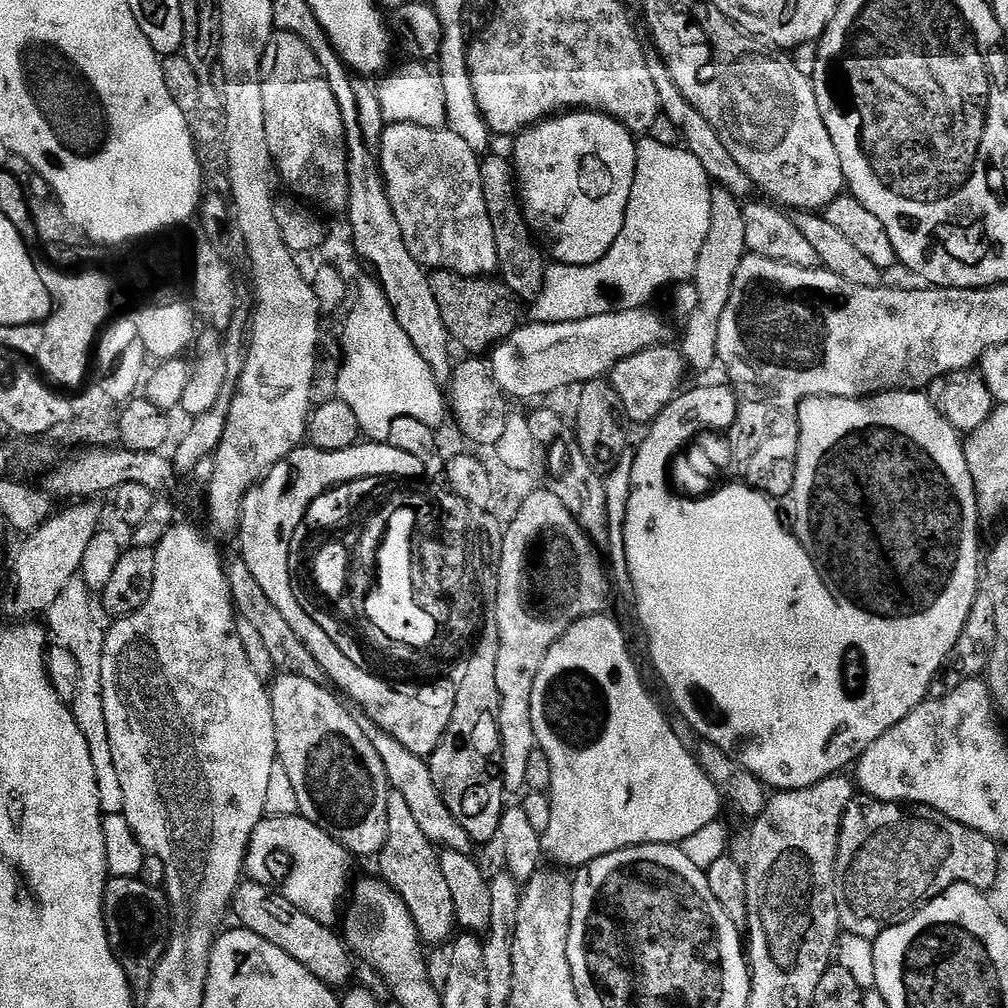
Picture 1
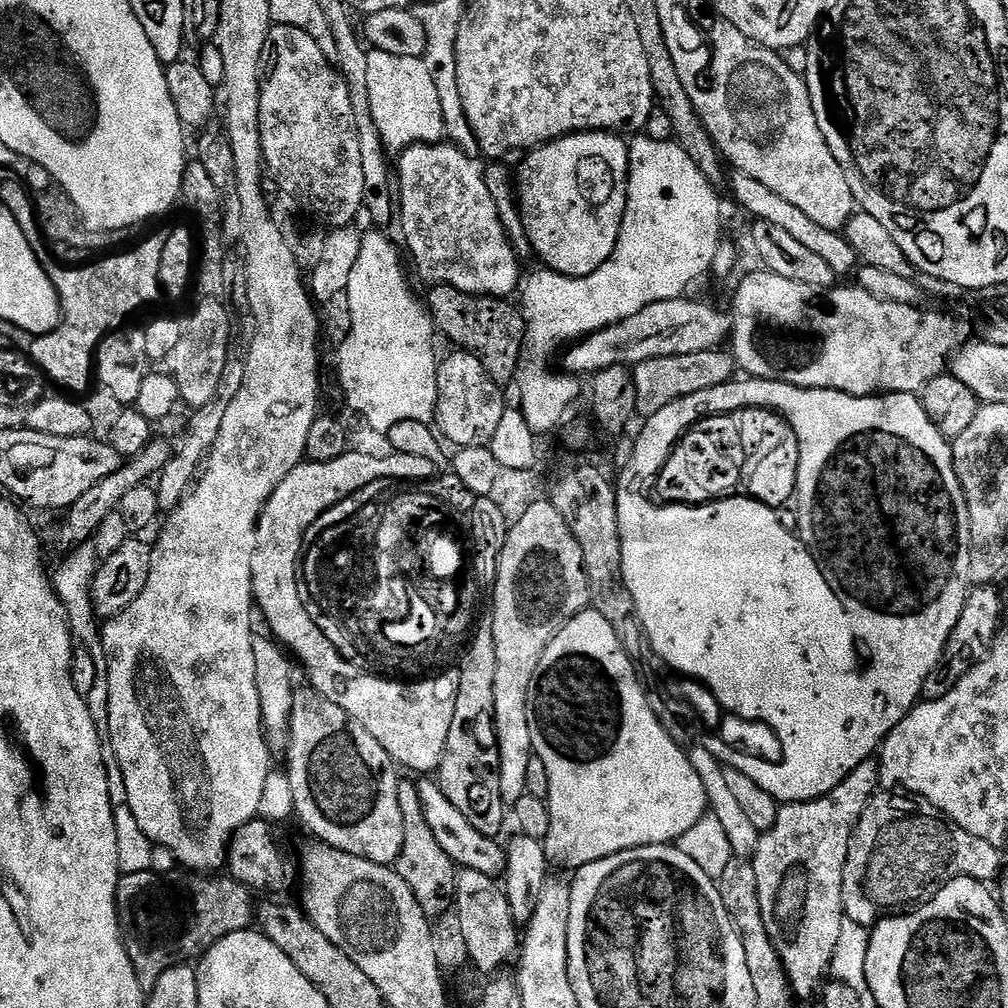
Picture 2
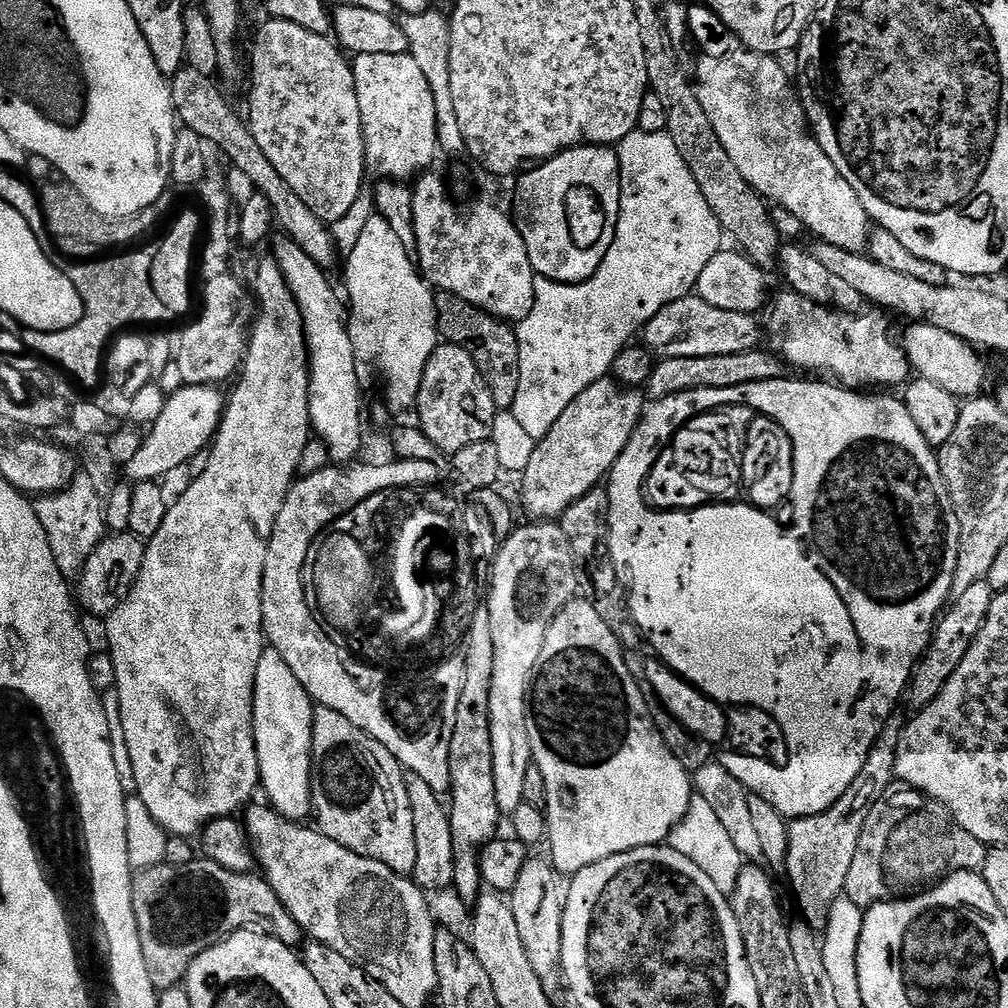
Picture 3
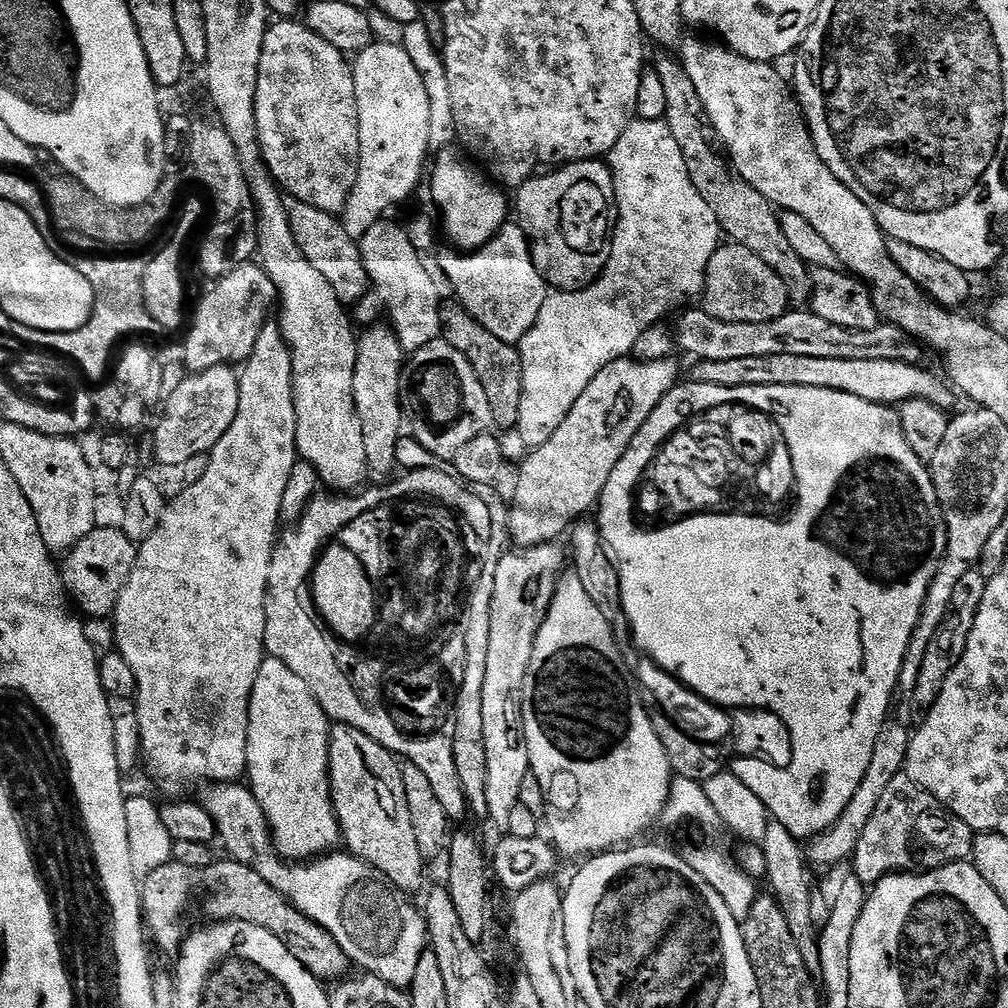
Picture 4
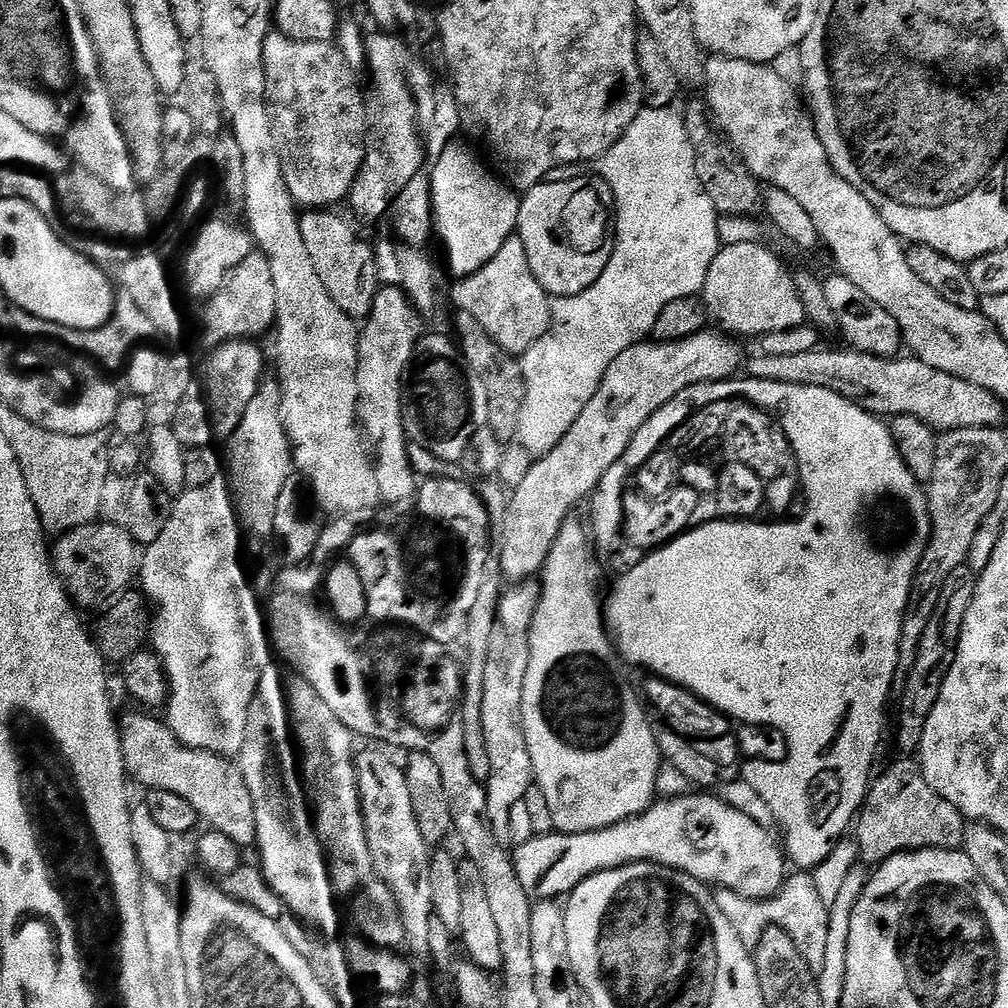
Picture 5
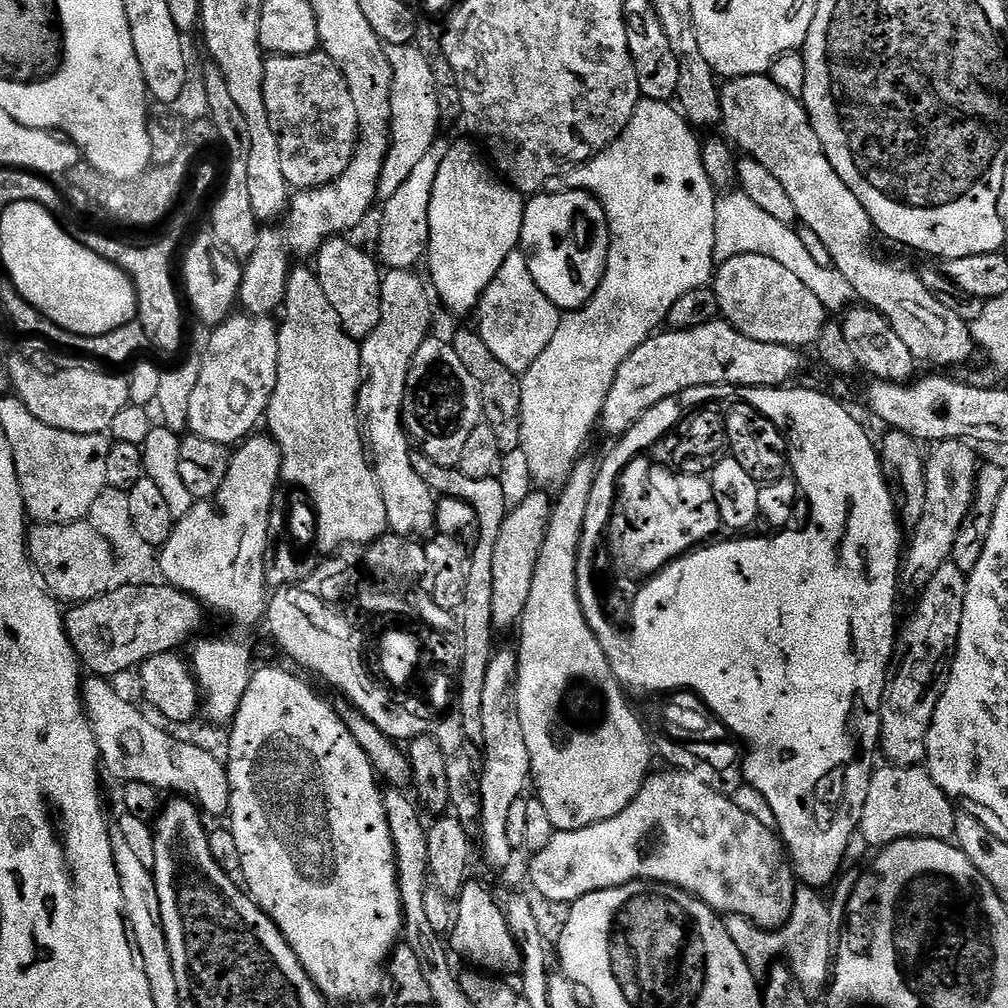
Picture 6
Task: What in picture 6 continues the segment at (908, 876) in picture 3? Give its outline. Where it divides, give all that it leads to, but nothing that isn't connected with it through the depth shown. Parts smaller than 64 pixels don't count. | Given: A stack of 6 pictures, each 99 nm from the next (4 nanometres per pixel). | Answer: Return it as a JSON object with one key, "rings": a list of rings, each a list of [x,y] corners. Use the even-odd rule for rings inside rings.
{"rings":[[[883,766],[884,768],[877,767],[873,771],[870,778],[870,790],[866,790],[866,806],[862,806],[862,818],[860,819],[860,827],[858,829],[859,835],[864,835],[864,840],[868,844],[873,844],[873,849],[879,850],[889,844],[898,842],[899,840],[946,840],[951,841],[956,831],[956,813],[957,809],[952,808],[953,801],[937,786],[934,778],[930,778],[927,767],[917,766],[915,768],[898,768],[895,766]]]}

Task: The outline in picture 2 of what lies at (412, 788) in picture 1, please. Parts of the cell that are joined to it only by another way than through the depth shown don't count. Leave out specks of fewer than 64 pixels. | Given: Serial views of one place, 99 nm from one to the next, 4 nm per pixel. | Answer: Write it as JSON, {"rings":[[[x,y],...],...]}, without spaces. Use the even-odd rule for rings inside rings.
{"rings":[[[424,778],[418,787],[418,799],[420,801],[420,811],[422,818],[430,826],[430,830],[434,834],[434,838],[442,850],[446,850],[446,854],[450,854],[450,858],[461,869],[469,868],[470,870],[478,870],[478,874],[486,874],[493,878],[500,878],[506,872],[506,848],[499,843],[499,839],[482,834],[478,830],[474,830],[474,826],[470,826],[470,822],[466,822],[466,818],[462,814],[462,810],[458,810],[458,806],[454,806],[454,802],[450,802],[450,798],[444,796],[439,783],[432,778]]]}

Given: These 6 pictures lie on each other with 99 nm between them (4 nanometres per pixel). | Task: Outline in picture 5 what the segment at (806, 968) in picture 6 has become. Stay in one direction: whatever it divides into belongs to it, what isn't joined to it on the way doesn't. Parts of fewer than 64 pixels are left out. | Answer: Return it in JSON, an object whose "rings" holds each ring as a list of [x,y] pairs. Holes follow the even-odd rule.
{"rings":[[[804,870],[797,871],[795,874],[797,876],[789,875],[785,879],[780,891],[770,900],[751,900],[734,894],[729,888],[719,889],[715,893],[718,910],[726,914],[726,922],[734,926],[738,938],[742,938],[742,942],[750,950],[755,948],[768,927],[780,927],[794,940],[794,944],[809,967],[818,970],[822,962],[826,960],[826,934],[830,926],[828,917],[830,904],[826,896],[824,900],[823,894],[820,893],[820,888],[816,885],[815,878],[812,877],[815,875]]]}

